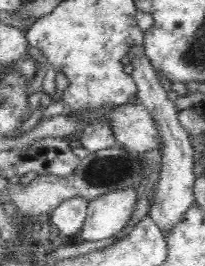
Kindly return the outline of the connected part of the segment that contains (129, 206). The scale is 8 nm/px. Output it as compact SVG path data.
M137 187L111 189L92 198L82 232L85 242L113 238L125 228L137 208Z

